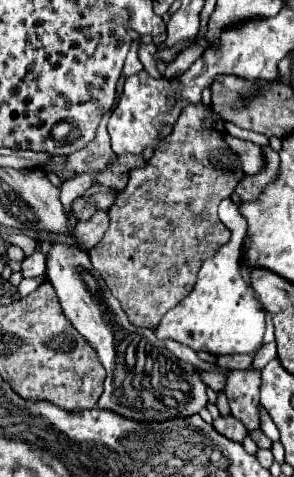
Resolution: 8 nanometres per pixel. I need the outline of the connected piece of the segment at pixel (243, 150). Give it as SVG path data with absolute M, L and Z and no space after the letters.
M226 136L226 142L232 148L232 152L238 154L246 174L262 172L262 168L264 168L264 152L262 152L260 146L252 144L252 142L246 142L246 140L240 140L240 138L234 138L234 136Z

